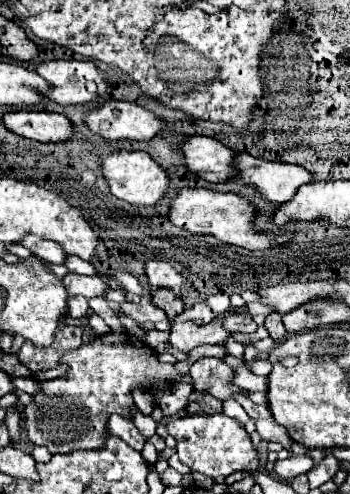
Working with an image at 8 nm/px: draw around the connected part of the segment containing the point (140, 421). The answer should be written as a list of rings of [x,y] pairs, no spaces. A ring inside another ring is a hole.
[[[132,410],[134,416],[130,416],[130,420],[134,422],[134,426],[140,430],[140,434],[154,434],[156,430],[156,420],[152,416],[142,414],[140,410]]]

